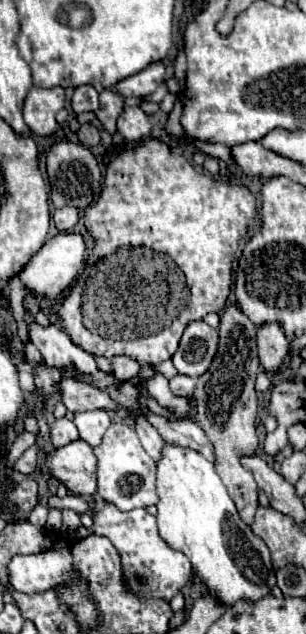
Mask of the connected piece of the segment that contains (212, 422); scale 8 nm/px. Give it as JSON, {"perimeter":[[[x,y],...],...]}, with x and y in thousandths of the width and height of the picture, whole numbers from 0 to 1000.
{"perimeter":[[[755,483],[722,498],[716,514],[716,552],[696,565],[696,574],[670,590],[644,596],[644,615],[631,625],[631,637],[644,637],[644,662],[631,662],[650,675],[663,675],[683,697],[696,697],[696,713],[709,713],[703,741],[729,757],[755,789],[768,792],[781,814],[801,826],[827,823],[840,804],[840,760],[827,757],[827,744],[788,732],[788,713],[814,719],[814,713],[840,713],[846,688],[840,688],[840,618],[833,618],[833,593],[846,587],[846,565],[833,546],[840,514],[788,495],[775,483]]]}

